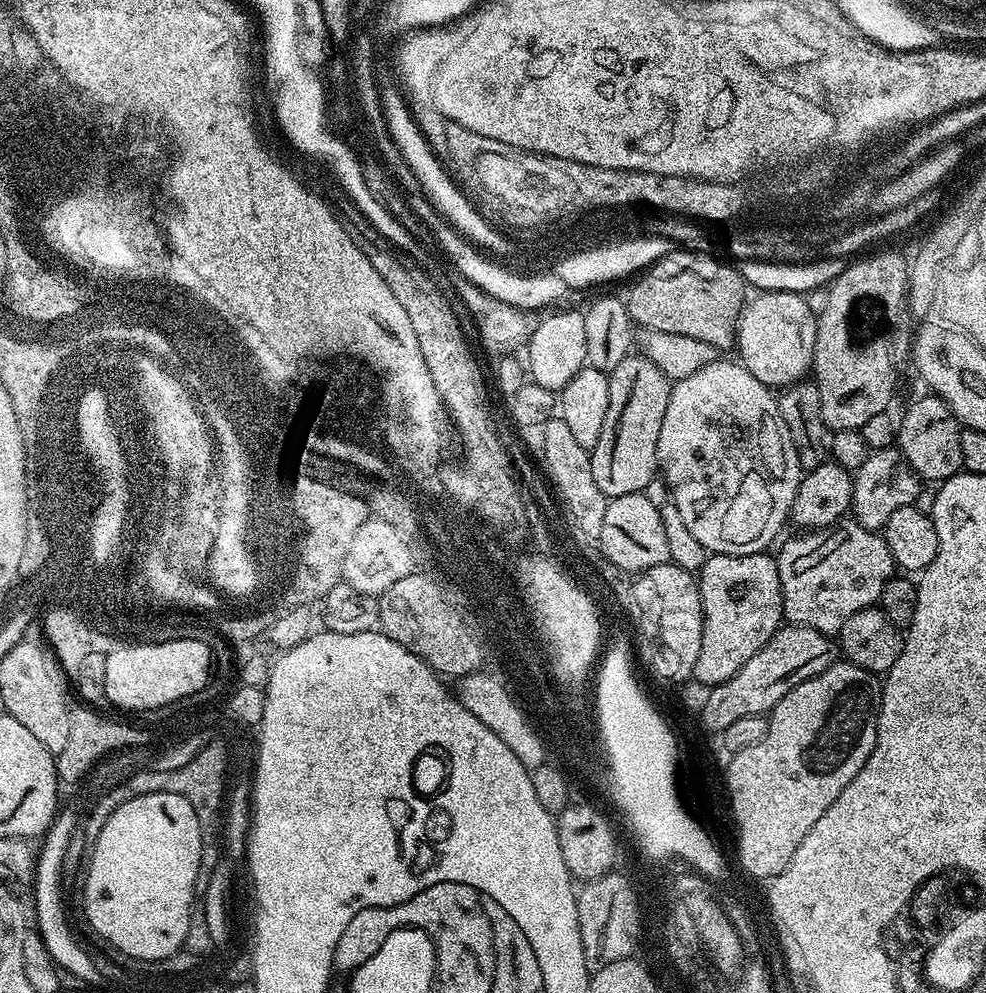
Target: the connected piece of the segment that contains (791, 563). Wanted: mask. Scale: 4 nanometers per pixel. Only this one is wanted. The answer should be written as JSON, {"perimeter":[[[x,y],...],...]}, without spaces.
{"perimeter":[[[845,518],[828,528],[796,535],[800,536],[786,541],[774,556],[787,623],[836,634],[850,614],[879,605],[886,582],[897,571],[890,546],[886,546],[880,532],[872,532],[855,519]]]}

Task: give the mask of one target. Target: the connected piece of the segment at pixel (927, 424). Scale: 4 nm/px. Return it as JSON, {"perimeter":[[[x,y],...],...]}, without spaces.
{"perimeter":[[[927,394],[921,400],[916,400],[904,412],[904,417],[899,417],[896,430],[895,443],[904,456],[904,461],[912,465],[912,471],[920,477],[921,481],[936,480],[943,482],[956,475],[964,467],[962,462],[962,438],[960,433],[962,425],[956,416],[950,410],[950,406],[940,396]]]}

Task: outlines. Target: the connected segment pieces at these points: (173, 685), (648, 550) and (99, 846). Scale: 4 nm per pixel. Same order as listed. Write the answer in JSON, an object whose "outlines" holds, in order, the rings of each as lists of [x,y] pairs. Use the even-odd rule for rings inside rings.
{"outlines":[[[[192,638],[113,647],[106,658],[108,704],[117,704],[120,708],[132,708],[131,710],[161,708],[166,706],[164,700],[172,700],[173,695],[190,695],[199,689],[200,680],[209,679],[208,667],[213,662],[213,657],[205,652],[202,644],[195,644]]],[[[644,492],[622,494],[609,499],[598,541],[603,559],[614,562],[633,574],[645,572],[670,561],[670,549],[662,527],[662,514],[657,501],[652,501]]],[[[142,794],[118,806],[118,810],[110,814],[106,826],[102,826],[102,834],[98,834],[91,845],[90,859],[86,864],[88,877],[84,880],[84,916],[102,939],[109,940],[117,948],[121,957],[128,952],[133,952],[135,956],[164,956],[164,952],[172,952],[172,948],[180,944],[180,936],[184,936],[184,924],[188,924],[188,892],[192,892],[192,872],[196,872],[196,820],[192,820],[193,813],[190,802],[178,794]]]]}

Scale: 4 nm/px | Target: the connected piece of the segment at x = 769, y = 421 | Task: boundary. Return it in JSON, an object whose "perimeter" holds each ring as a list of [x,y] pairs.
{"perimeter":[[[720,358],[702,366],[702,370],[690,374],[690,378],[682,378],[672,384],[670,402],[666,402],[666,418],[662,418],[662,430],[658,434],[656,463],[659,475],[661,477],[664,475],[664,480],[668,483],[669,490],[672,491],[671,503],[678,506],[678,514],[682,514],[687,528],[694,533],[694,538],[698,538],[698,542],[702,542],[702,546],[708,548],[709,553],[718,556],[745,556],[755,552],[764,552],[767,544],[783,530],[784,523],[786,525],[789,523],[792,499],[803,480],[804,473],[797,448],[790,436],[788,426],[780,414],[775,393],[764,383],[759,382],[758,378],[750,374],[742,364],[735,361],[733,363],[723,362],[723,359]]]}

